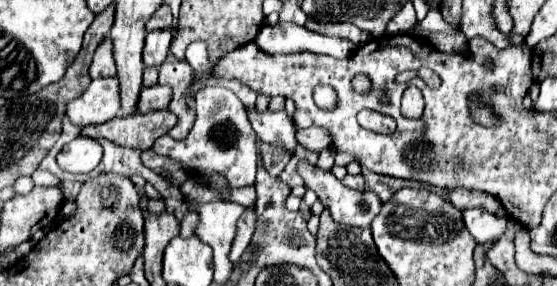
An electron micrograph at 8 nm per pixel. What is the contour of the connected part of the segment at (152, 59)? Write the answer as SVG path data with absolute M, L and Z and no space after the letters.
M171 30L149 32L143 48L145 66L161 66L169 54L169 44L171 44Z

